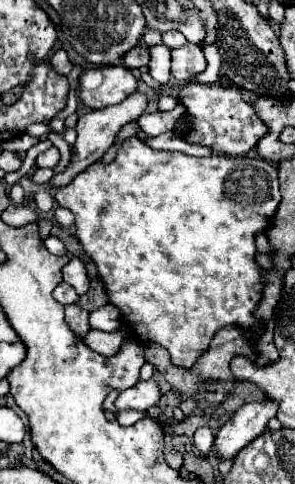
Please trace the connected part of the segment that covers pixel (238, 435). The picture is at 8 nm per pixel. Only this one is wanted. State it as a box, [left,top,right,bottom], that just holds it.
[212,401,276,459]

